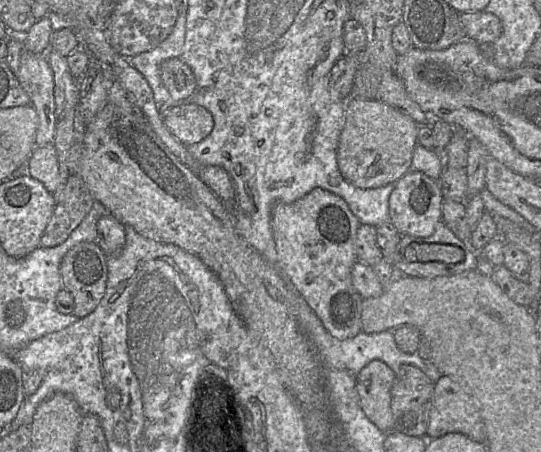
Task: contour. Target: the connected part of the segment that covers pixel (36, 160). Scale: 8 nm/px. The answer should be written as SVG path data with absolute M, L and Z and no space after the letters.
M53 143L36 146L30 155L28 175L40 181L48 192L55 193L59 184L59 162Z

